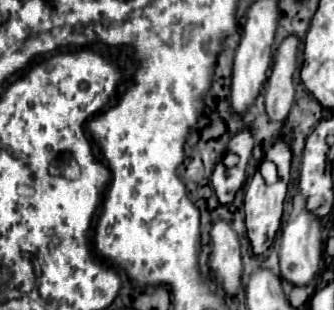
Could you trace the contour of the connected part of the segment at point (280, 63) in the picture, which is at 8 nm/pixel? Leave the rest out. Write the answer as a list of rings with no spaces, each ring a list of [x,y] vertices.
[[[287,37],[275,57],[273,73],[265,85],[265,111],[269,121],[285,121],[293,107],[293,71],[299,39]]]

